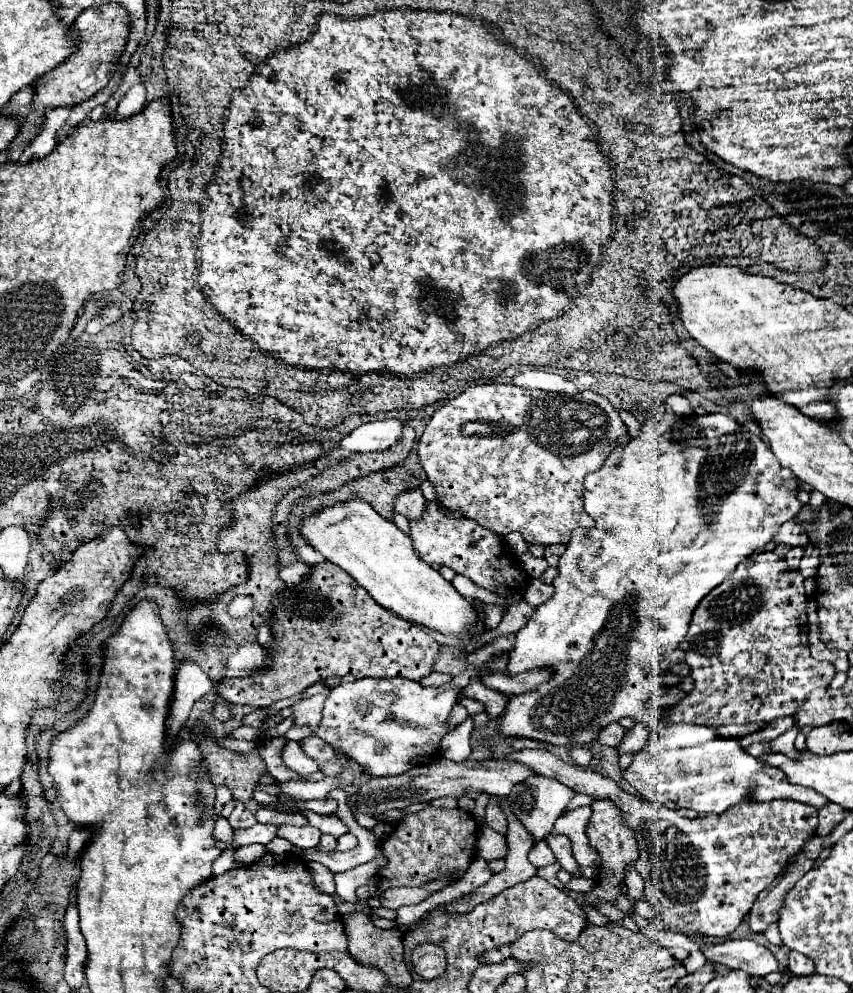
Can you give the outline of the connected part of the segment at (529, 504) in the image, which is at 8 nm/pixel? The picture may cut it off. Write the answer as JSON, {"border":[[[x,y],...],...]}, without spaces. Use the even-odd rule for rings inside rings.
{"border":[[[480,384],[480,386],[470,386],[468,390],[464,390],[460,396],[452,398],[450,402],[446,402],[446,406],[442,406],[440,410],[436,410],[436,414],[432,416],[432,420],[428,422],[422,438],[420,438],[420,448],[418,448],[418,456],[420,456],[420,464],[424,468],[424,472],[428,474],[428,480],[434,484],[436,488],[436,496],[438,500],[450,508],[450,510],[460,510],[464,516],[474,518],[480,526],[506,536],[508,532],[520,532],[524,536],[524,540],[528,544],[542,544],[542,546],[550,546],[550,544],[568,544],[570,542],[570,534],[576,526],[582,528],[592,528],[592,518],[588,517],[582,506],[584,502],[584,478],[590,472],[596,472],[604,460],[608,458],[608,454],[616,448],[616,442],[624,442],[628,436],[628,428],[624,426],[624,422],[620,420],[616,408],[602,396],[596,394],[592,390],[584,390],[578,392],[574,396],[566,396],[566,394],[556,394],[556,392],[542,392],[542,390],[526,390],[526,388],[518,388],[514,384]],[[464,420],[476,420],[476,422],[486,422],[490,424],[490,434],[486,436],[464,436],[462,434],[462,426]]]}

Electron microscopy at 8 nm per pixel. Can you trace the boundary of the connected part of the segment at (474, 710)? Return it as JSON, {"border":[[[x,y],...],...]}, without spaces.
{"border":[[[461,693],[458,694],[457,702],[464,705],[468,712],[468,716],[476,716],[480,712],[486,712],[486,706],[478,700],[470,700],[470,698],[465,697]]]}

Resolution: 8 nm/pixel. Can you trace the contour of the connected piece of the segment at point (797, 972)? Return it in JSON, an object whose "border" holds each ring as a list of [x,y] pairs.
{"border":[[[790,950],[788,952],[788,970],[794,976],[808,976],[808,974],[814,974],[814,962],[810,958],[806,958],[804,954]]]}

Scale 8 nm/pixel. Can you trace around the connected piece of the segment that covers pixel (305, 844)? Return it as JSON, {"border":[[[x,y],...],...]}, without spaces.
{"border":[[[282,824],[282,826],[278,826],[276,836],[278,836],[278,838],[286,838],[286,840],[292,842],[294,846],[308,850],[308,848],[318,846],[318,840],[320,840],[322,834],[320,834],[320,830],[314,828],[314,826],[302,826],[302,828],[298,828],[298,826]]]}

